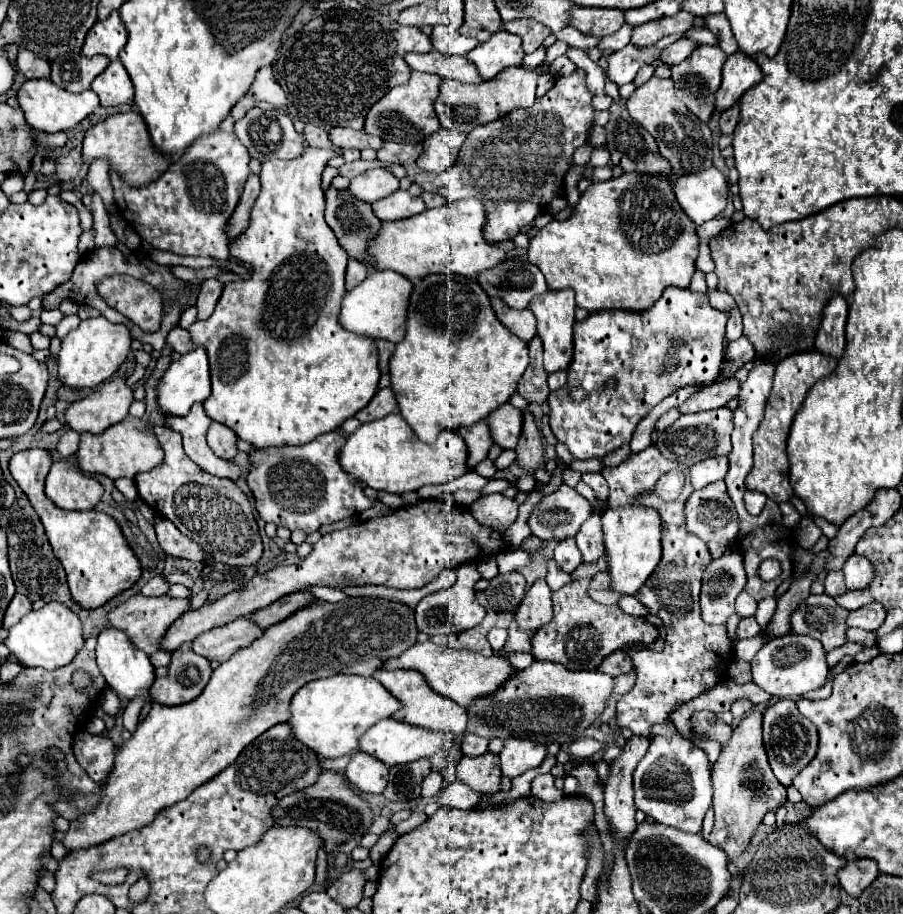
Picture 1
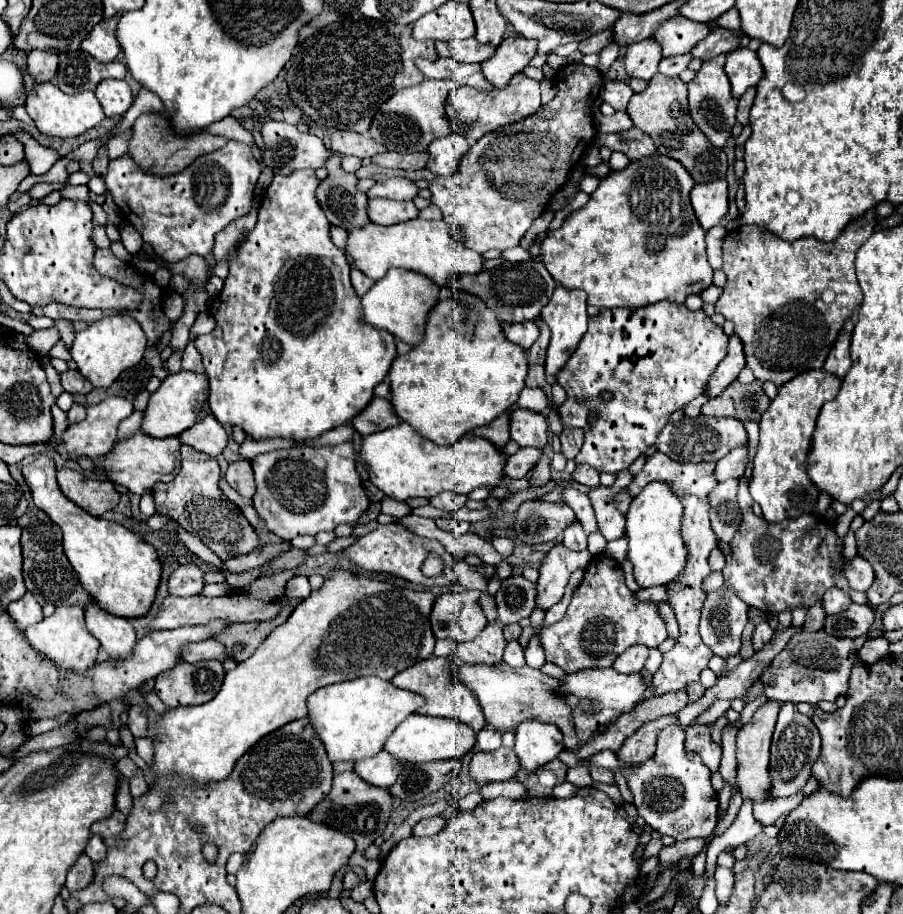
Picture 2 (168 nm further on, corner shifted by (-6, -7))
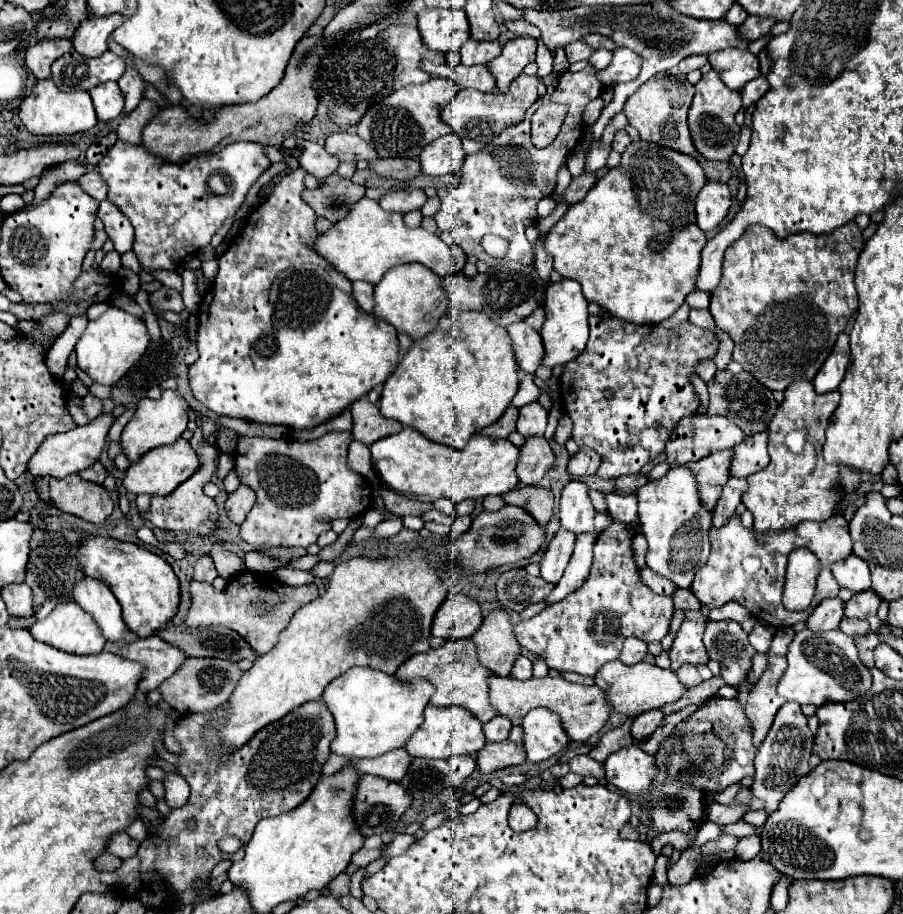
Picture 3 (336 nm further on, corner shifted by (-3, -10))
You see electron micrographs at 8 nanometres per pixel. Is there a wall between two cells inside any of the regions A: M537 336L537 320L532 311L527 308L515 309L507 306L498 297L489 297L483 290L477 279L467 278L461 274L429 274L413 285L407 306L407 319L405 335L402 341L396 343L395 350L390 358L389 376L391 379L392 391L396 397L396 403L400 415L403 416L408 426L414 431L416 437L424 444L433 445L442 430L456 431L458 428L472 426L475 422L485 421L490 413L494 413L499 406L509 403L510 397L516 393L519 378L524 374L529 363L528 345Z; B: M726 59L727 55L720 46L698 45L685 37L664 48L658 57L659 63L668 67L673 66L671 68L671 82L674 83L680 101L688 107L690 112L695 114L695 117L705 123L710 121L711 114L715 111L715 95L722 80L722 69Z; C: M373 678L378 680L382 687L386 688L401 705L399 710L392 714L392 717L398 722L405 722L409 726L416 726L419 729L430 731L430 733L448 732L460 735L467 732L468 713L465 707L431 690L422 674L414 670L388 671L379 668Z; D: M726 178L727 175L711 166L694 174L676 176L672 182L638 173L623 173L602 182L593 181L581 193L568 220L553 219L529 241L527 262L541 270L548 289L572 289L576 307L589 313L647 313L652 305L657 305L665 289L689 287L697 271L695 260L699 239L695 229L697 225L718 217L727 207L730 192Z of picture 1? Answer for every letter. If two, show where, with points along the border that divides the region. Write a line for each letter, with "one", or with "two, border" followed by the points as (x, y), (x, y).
A: two, border (489, 297), (488, 299), (496, 317), (512, 333), (526, 343)
B: two, border (697, 44), (686, 57), (673, 66)
C: one
D: two, border (672, 182), (670, 184), (677, 204), (696, 225)

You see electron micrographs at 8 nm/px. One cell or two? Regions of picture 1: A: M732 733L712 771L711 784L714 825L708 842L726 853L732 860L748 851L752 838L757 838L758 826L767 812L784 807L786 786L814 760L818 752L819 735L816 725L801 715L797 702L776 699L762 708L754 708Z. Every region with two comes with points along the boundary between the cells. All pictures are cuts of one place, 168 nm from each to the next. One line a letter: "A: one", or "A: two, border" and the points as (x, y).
A: two, border (763, 710), (761, 724), (762, 742), (767, 760), (773, 775), (785, 786)

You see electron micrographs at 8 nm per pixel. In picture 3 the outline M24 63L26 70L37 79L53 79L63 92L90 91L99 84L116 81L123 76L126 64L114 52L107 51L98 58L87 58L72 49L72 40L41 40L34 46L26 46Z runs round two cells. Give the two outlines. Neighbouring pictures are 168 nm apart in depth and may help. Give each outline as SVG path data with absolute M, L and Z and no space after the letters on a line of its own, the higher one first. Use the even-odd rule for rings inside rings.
M41 40L34 46L26 46L24 63L26 70L37 79L52 79L52 65L57 59L72 51L72 40Z
M72 50L52 65L52 79L63 92L90 91L99 84L116 81L123 76L126 64L114 52L98 58L87 58Z

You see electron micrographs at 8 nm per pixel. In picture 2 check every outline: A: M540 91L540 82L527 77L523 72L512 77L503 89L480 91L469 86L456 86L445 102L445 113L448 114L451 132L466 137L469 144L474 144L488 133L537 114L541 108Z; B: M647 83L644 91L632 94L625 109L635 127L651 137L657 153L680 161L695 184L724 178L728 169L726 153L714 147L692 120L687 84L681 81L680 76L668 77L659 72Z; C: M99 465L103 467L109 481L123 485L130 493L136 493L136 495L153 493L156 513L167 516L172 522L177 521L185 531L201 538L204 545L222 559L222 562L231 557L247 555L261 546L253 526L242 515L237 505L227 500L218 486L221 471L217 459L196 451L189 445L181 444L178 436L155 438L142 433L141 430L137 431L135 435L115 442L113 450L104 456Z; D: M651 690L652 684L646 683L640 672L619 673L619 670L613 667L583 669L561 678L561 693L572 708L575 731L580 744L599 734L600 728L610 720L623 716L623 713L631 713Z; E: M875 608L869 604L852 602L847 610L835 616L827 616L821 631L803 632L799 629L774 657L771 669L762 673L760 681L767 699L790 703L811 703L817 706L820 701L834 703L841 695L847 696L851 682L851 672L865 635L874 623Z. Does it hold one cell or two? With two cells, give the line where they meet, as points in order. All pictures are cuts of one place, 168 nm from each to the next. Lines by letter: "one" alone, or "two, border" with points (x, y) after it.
A: one
B: one
C: two, border (181, 444), (179, 448), (180, 466), (178, 470), (170, 481), (158, 482), (151, 492)
D: one
E: two, border (822, 630), (836, 636), (855, 637), (864, 635)

